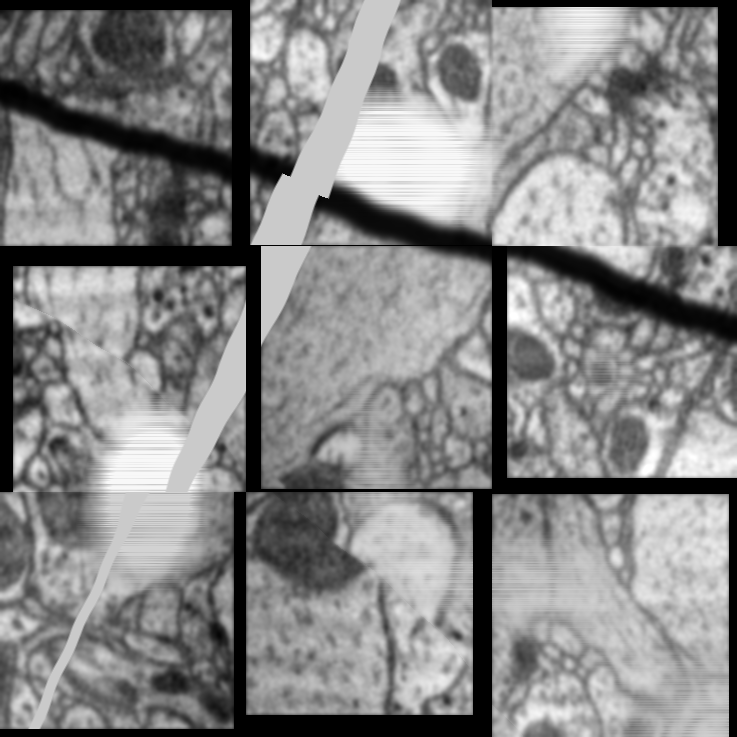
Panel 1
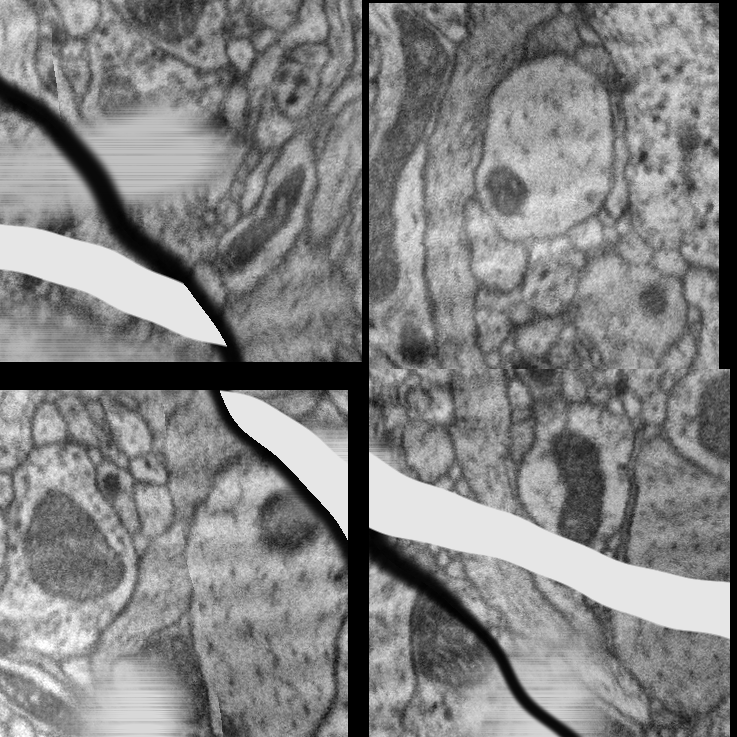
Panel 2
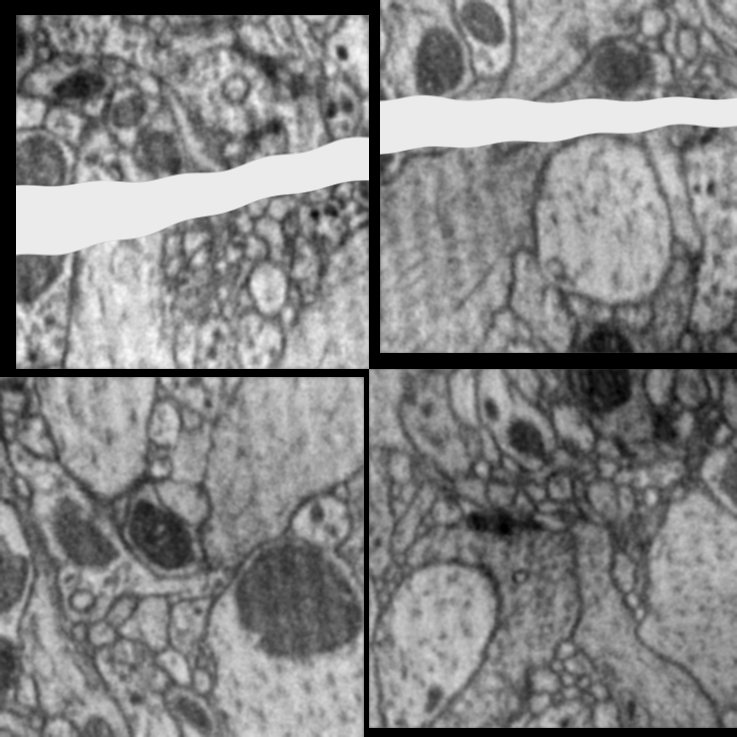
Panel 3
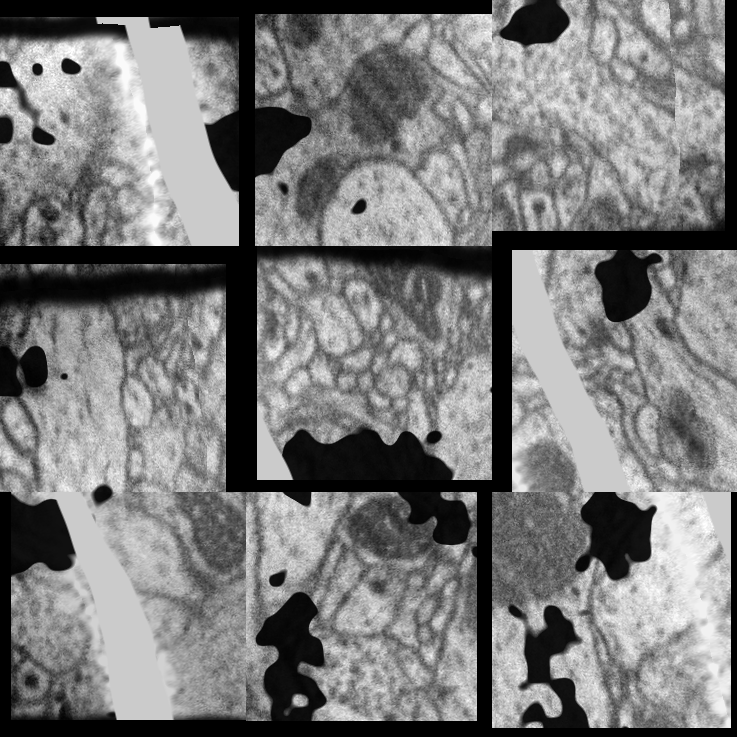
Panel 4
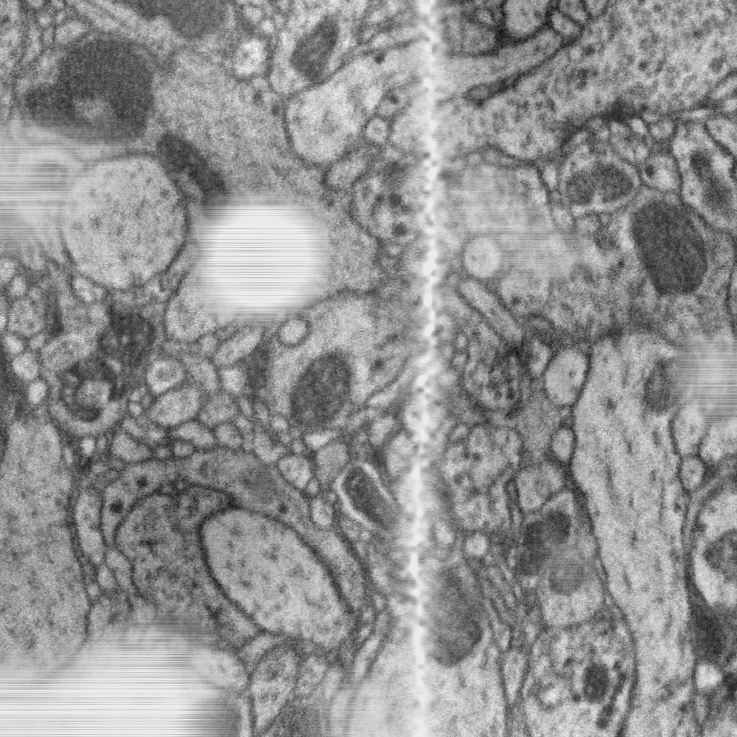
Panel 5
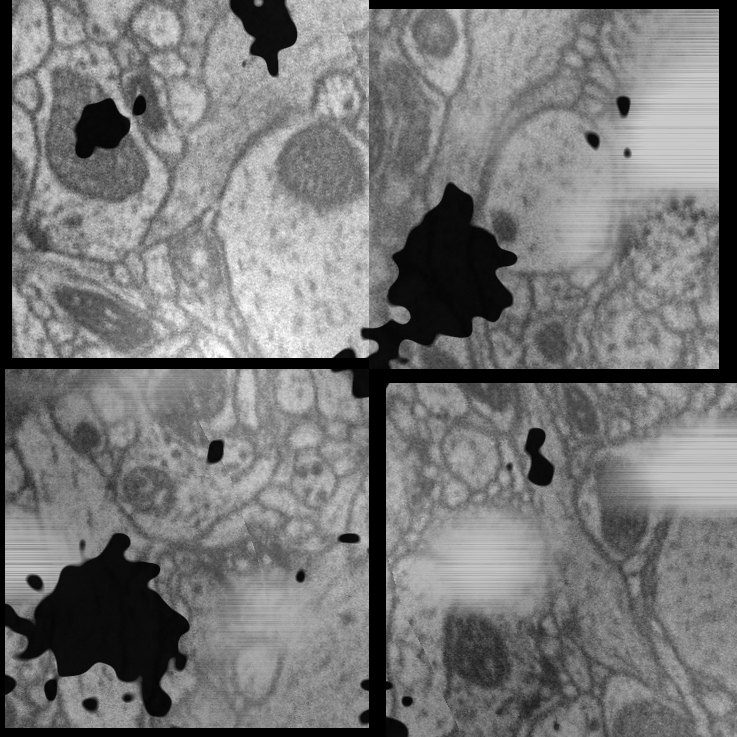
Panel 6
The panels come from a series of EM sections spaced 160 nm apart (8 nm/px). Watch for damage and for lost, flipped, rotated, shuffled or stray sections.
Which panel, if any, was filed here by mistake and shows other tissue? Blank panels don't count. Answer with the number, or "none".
none

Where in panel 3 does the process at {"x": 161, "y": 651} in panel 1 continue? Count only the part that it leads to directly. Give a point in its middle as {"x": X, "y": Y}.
{"x": 175, "y": 663}

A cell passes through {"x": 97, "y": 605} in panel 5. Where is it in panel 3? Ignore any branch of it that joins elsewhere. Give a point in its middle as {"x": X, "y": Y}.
{"x": 671, "y": 721}

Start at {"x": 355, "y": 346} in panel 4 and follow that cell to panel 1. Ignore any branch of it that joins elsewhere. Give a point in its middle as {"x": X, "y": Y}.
{"x": 530, "y": 351}

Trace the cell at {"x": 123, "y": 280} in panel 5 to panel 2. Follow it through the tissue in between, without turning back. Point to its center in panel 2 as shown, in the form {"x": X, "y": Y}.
{"x": 549, "y": 139}

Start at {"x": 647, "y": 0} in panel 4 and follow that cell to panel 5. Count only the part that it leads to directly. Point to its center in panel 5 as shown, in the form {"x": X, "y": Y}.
{"x": 525, "y": 11}

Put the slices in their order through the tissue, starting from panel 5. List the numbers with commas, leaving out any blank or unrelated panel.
5, 4, 3, 1, 6, 2

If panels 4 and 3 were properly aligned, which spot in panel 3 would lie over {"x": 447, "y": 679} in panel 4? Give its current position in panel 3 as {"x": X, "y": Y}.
{"x": 227, "y": 690}

